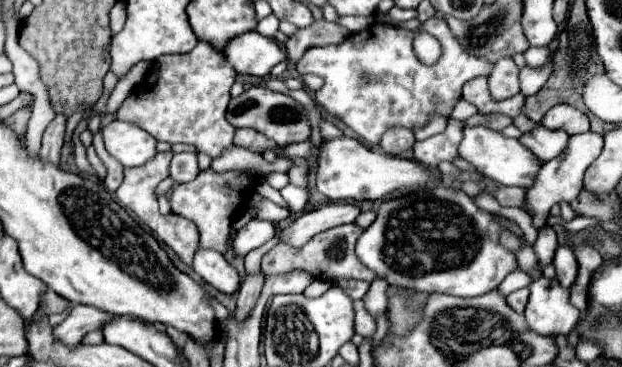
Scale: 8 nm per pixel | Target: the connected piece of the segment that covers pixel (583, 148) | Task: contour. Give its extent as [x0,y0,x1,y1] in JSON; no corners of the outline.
[527,132,603,228]

